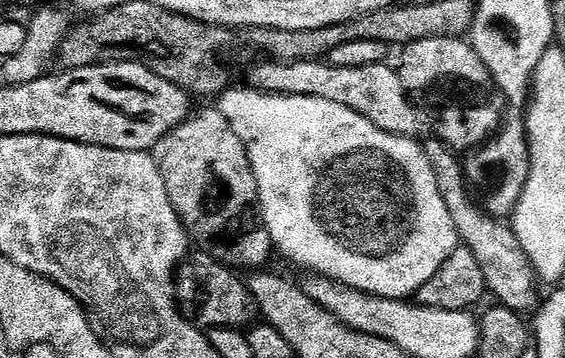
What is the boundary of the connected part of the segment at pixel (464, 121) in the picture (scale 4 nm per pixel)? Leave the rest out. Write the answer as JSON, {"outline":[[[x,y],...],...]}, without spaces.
{"outline":[[[432,37],[431,39],[419,39],[418,41],[412,41],[410,45],[404,46],[404,48],[400,50],[400,53],[401,65],[399,64],[399,72],[401,74],[401,82],[405,88],[405,92],[409,94],[410,98],[412,98],[418,106],[424,107],[427,110],[427,113],[427,108],[429,108],[430,114],[428,113],[428,116],[431,118],[431,121],[431,116],[433,116],[433,121],[437,124],[437,133],[435,133],[436,140],[441,141],[444,145],[448,145],[449,148],[454,151],[462,151],[461,149],[465,149],[464,151],[472,151],[500,126],[503,117],[500,112],[497,114],[497,105],[493,102],[492,95],[489,94],[489,89],[491,90],[489,72],[483,67],[479,55],[474,51],[473,46],[469,44],[468,40],[460,37]]]}

